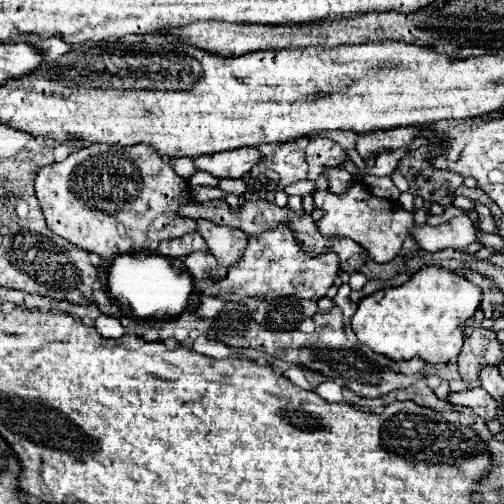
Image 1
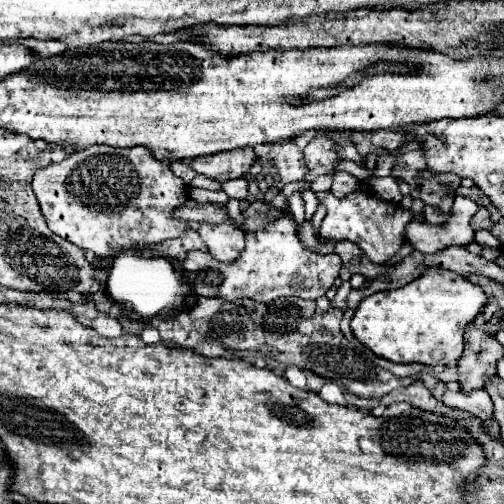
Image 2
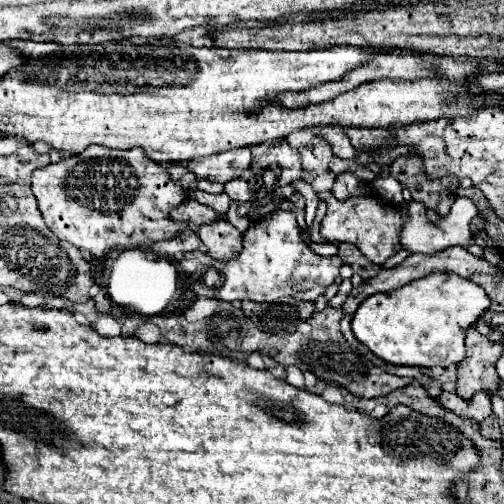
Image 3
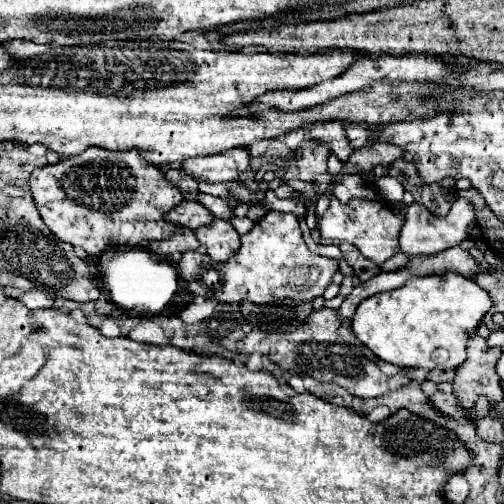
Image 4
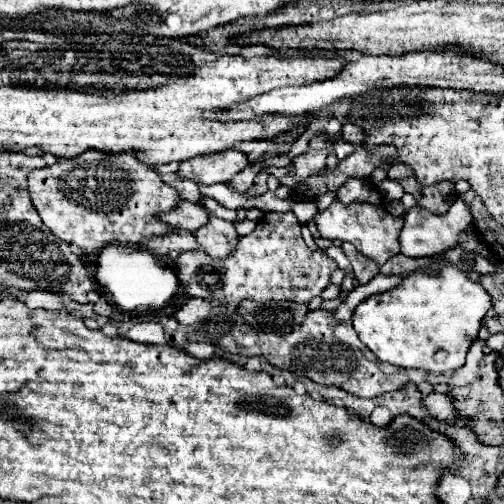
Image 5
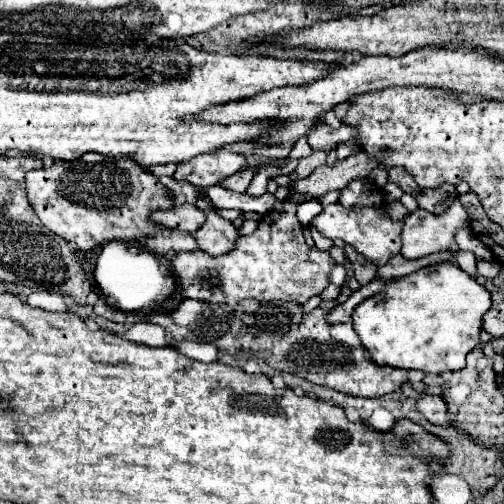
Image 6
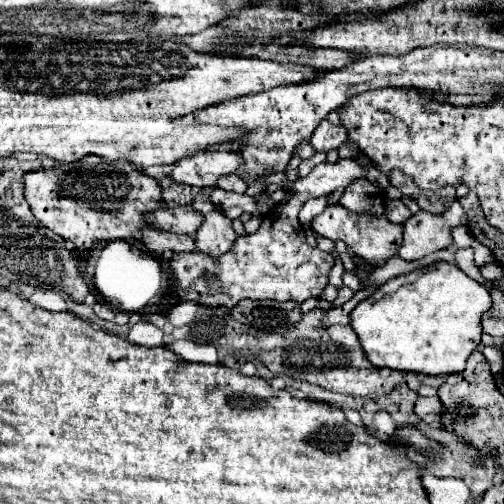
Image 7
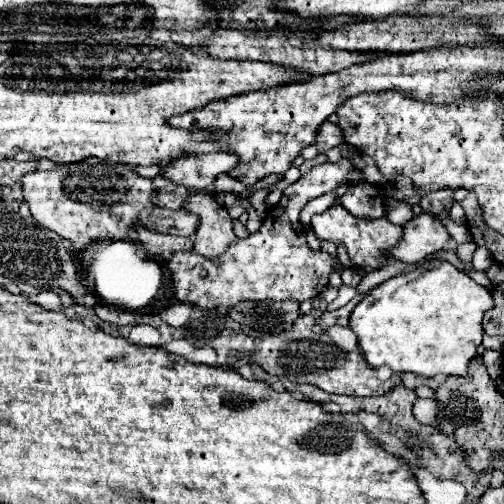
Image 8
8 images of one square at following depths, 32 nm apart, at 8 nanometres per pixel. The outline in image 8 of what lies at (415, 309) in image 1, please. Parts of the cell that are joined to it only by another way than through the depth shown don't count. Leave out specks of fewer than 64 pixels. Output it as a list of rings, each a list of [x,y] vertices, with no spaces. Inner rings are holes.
[[[434,260],[434,264],[430,264],[430,266],[426,266],[426,268],[420,266],[420,268],[412,270],[412,272],[408,272],[408,274],[394,276],[394,278],[386,280],[384,284],[376,286],[374,290],[370,290],[368,296],[352,310],[352,314],[350,314],[350,328],[352,328],[352,330],[356,332],[356,336],[358,336],[358,344],[360,344],[362,352],[364,352],[364,358],[366,358],[368,364],[374,366],[374,368],[378,368],[378,366],[390,366],[394,372],[414,372],[414,374],[418,374],[418,376],[436,376],[436,374],[464,376],[464,374],[466,374],[468,360],[478,354],[478,346],[482,344],[482,334],[484,334],[484,330],[482,330],[482,316],[484,316],[484,312],[490,310],[492,306],[494,306],[494,302],[492,302],[492,296],[490,296],[490,290],[488,290],[488,288],[476,284],[472,278],[468,278],[464,272],[460,272],[460,270],[458,270],[456,266],[452,266],[450,262]]]

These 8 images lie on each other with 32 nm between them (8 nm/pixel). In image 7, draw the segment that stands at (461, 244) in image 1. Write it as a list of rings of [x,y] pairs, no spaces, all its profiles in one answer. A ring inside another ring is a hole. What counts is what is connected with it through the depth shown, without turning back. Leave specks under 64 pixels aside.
[[[455,200],[448,212],[444,214],[428,214],[424,210],[412,214],[404,222],[404,242],[398,250],[398,256],[404,260],[420,260],[426,254],[448,248],[452,240],[452,228],[466,226],[468,218],[464,216],[464,208]]]

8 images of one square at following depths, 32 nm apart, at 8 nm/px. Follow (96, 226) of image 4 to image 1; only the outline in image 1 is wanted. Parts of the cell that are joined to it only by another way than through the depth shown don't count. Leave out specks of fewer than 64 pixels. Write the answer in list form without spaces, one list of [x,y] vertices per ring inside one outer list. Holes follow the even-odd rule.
[[[92,144],[70,154],[64,162],[44,166],[36,176],[36,196],[44,212],[48,228],[72,242],[74,246],[96,252],[104,260],[114,260],[120,254],[154,252],[160,242],[182,238],[196,230],[196,220],[180,216],[180,206],[190,200],[188,182],[174,172],[152,146],[136,144],[120,148],[114,144]]]

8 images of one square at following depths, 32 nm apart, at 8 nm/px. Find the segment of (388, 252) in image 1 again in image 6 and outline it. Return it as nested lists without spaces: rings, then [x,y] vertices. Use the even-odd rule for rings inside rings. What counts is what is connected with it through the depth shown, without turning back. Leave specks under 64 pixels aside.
[[[340,202],[326,206],[314,220],[312,226],[330,240],[344,240],[346,244],[352,244],[362,256],[372,260],[376,266],[384,266],[392,256],[400,252],[400,232],[402,232],[402,220],[392,220],[386,212],[376,212],[374,208],[344,208]]]

